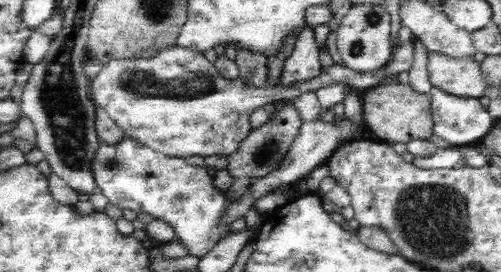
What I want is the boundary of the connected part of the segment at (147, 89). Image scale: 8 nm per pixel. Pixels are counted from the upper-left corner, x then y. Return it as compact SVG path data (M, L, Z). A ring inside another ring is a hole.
M413 42L401 45L392 63L377 71L357 73L345 64L337 63L322 68L317 77L272 88L247 85L240 76L226 78L204 57L204 53L173 45L149 58L114 58L107 61L101 71L89 80L88 94L92 103L105 109L125 136L139 140L157 153L180 158L191 155L227 157L235 153L252 132L249 119L255 109L267 103L291 101L300 93L315 92L337 83L352 85L361 91L377 86L383 78L412 69L415 60Z

